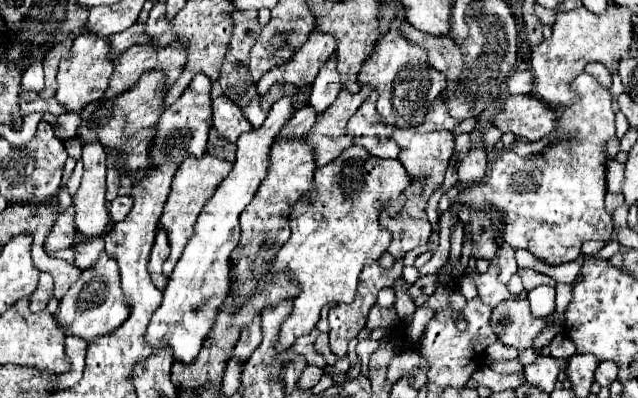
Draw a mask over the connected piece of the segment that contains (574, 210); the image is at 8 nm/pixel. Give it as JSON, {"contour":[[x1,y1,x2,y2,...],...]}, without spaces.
{"contour":[[588,73,580,75,574,85,578,91,578,101,572,103,562,111,558,117,558,139,552,141,546,149,542,149,540,155,532,155,530,159,522,159,510,150,506,149,498,155,494,163,490,163,486,171,486,181,480,185,466,187,464,193,458,195,458,201,452,205,450,211,446,211,440,219,440,245,434,251,432,259,422,265,420,277,424,275,436,275,442,265,446,265,450,255,450,229,454,225,454,217,458,215,458,209,462,205,470,205,474,209,484,209,488,205,496,207,500,213,506,215,504,223,504,241,512,249,526,249,534,257,542,259,546,265,562,265,570,263,580,257,580,247,584,241,610,241,612,235,612,217,604,211,604,195,606,195,606,153,604,145,608,139,616,135,614,127,614,111,612,111,612,95,606,87,600,87,594,77]]}

